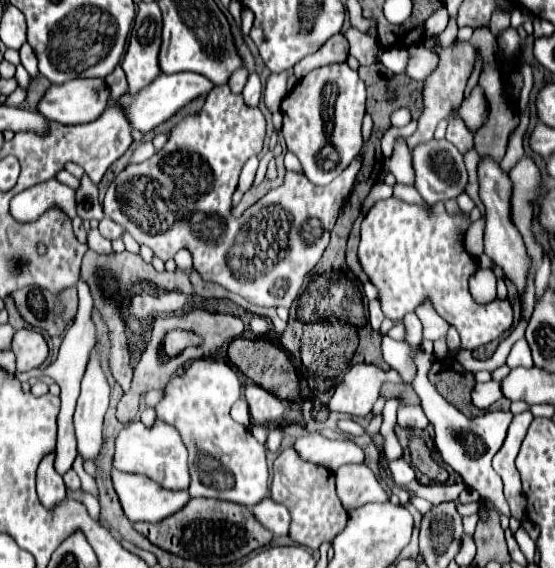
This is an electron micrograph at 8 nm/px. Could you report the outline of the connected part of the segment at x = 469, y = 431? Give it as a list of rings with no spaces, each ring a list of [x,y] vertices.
[[[427,353],[417,355],[417,377],[413,381],[413,389],[417,391],[417,395],[421,399],[421,405],[423,405],[423,411],[427,415],[427,419],[435,427],[435,445],[437,445],[443,461],[463,477],[467,487],[471,487],[479,495],[487,497],[503,515],[511,517],[509,505],[503,497],[501,477],[491,467],[491,459],[501,449],[503,439],[507,435],[507,427],[509,427],[513,415],[509,411],[489,411],[489,413],[485,413],[481,417],[475,417],[475,419],[465,417],[459,409],[455,409],[451,403],[447,403],[437,393],[437,389],[431,385],[431,381],[427,379],[427,371],[431,367],[431,361],[433,361],[433,357],[427,355]]]

